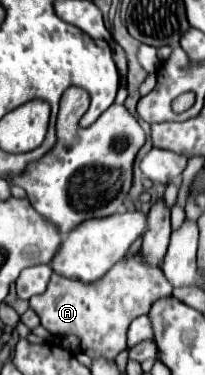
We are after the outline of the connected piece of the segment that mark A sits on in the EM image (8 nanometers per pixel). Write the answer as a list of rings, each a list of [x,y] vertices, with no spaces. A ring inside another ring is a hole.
[[[139,255],[125,257],[107,273],[101,281],[83,283],[75,279],[65,279],[53,273],[47,291],[29,299],[31,309],[39,315],[41,325],[55,337],[77,335],[81,339],[81,349],[89,357],[115,359],[127,347],[127,327],[139,317],[147,315],[157,299],[171,295],[171,285],[163,277],[161,269],[147,269]]]

